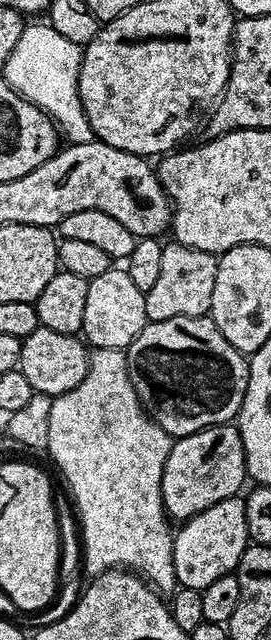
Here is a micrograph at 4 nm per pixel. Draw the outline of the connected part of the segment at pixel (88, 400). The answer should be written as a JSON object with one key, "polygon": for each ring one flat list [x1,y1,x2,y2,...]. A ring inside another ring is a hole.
{"polygon":[[95,348,88,356,86,377,74,389,55,396,50,405,50,437,47,454,52,454,64,474,76,511,80,514,80,535,84,538,84,567,89,576,103,571,127,569,139,575,149,587,168,597,177,590,174,573,174,527,162,501,162,469,170,457,173,436,166,433,144,410,134,393,128,372,128,357,118,349]]}

